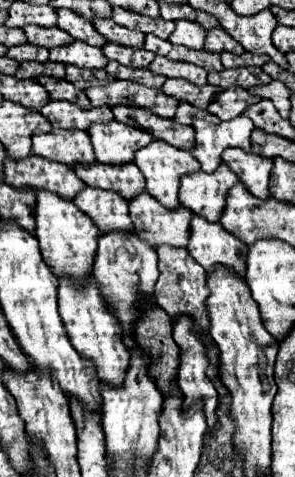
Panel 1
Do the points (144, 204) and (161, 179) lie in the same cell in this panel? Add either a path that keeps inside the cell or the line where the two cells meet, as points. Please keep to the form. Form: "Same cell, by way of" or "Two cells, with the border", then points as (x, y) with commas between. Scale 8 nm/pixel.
Two cells, with the border (146, 189), (164, 207), (174, 210), (179, 207), (180, 203)

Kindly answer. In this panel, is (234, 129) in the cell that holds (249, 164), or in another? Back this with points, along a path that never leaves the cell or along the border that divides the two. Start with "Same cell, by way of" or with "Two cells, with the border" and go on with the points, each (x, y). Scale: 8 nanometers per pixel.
Two cells, with the border (222, 161), (222, 153), (227, 148), (239, 147), (242, 148), (245, 152), (250, 151)

